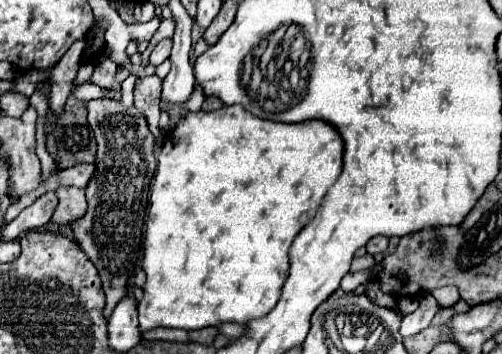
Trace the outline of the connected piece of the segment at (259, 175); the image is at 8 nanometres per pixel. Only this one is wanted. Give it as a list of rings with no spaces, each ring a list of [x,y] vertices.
[[[240,105],[222,107],[212,113],[188,113],[178,127],[170,133],[164,141],[164,147],[158,155],[158,171],[150,183],[150,209],[148,209],[148,223],[146,223],[146,237],[144,237],[144,255],[142,255],[142,269],[146,273],[146,283],[142,287],[144,297],[138,301],[138,321],[140,331],[150,331],[156,327],[170,327],[170,329],[186,329],[196,331],[204,327],[214,327],[218,323],[240,323],[248,325],[250,321],[268,315],[280,299],[280,289],[288,277],[288,249],[294,237],[304,229],[306,221],[310,221],[326,191],[336,183],[342,171],[342,139],[334,127],[322,121],[304,121],[304,123],[276,123],[258,119],[248,115]]]

